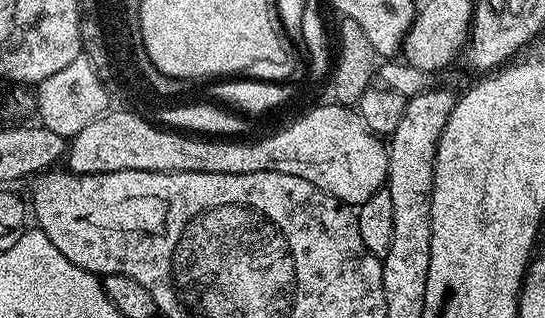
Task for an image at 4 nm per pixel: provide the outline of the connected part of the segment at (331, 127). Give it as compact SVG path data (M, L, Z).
M329 102L330 104L322 104L319 108L310 108L303 116L298 116L291 122L287 128L282 128L279 132L274 132L271 136L266 136L263 140L248 140L249 138L207 138L205 135L183 134L178 130L171 130L169 127L159 126L149 119L142 116L135 119L135 116L127 110L121 112L113 112L107 110L101 116L97 116L92 122L88 122L88 126L84 126L84 130L80 130L80 134L69 137L68 151L64 157L64 164L67 169L76 174L108 174L109 172L119 172L120 170L144 170L145 172L199 172L200 174L256 174L257 172L279 172L280 174L296 174L296 178L304 178L304 182L312 182L312 186L316 186L320 190L324 190L324 194L332 194L332 198L336 198L342 204L357 206L368 202L368 198L372 198L372 194L376 194L384 187L386 175L388 174L388 148L379 137L368 130L368 126L358 117L357 111L353 107L339 104L337 102Z

